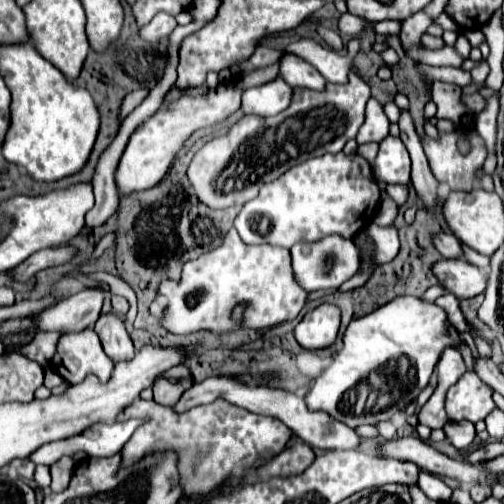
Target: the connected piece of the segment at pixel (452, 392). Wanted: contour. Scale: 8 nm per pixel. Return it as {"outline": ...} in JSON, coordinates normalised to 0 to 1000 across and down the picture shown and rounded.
{"outline":[[[929,734],[885,782],[885,817],[901,837],[929,833],[944,841],[980,810],[976,770],[964,766],[940,734]]]}

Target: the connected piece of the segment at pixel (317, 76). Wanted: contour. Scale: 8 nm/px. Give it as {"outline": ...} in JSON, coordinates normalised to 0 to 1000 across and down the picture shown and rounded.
{"outline":[[[567,107],[556,123],[556,143],[560,155],[579,171],[579,175],[611,175],[611,179],[631,179],[639,183],[647,175],[647,155],[607,119]]]}

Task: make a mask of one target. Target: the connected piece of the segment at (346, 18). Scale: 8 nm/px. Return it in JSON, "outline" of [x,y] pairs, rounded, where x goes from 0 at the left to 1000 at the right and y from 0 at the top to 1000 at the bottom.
{"outline":[[[679,28],[675,32],[675,63],[683,63],[683,67],[698,67],[702,71],[702,67],[718,63],[722,48],[726,48],[726,40],[706,36],[698,28]]]}

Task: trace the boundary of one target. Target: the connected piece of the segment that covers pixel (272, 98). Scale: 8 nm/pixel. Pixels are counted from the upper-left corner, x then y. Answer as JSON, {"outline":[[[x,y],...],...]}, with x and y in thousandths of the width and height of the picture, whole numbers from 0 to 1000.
{"outline":[[[548,155],[548,163],[492,175],[480,187],[480,222],[520,234],[548,230],[552,222],[567,218],[567,210],[575,210],[579,190],[583,179],[567,163],[560,163],[560,155]]]}

